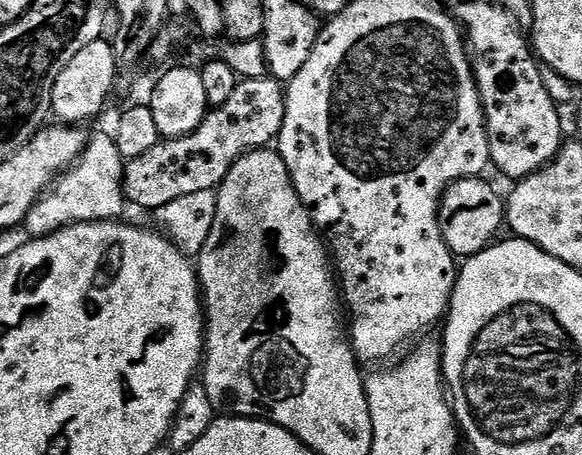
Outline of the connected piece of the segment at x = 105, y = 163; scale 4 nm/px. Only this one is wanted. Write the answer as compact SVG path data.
M111 135L91 137L84 155L68 169L43 196L32 213L28 215L28 236L50 236L71 224L92 223L95 220L120 220L126 209L124 195L124 165L126 161L118 154L118 146Z

